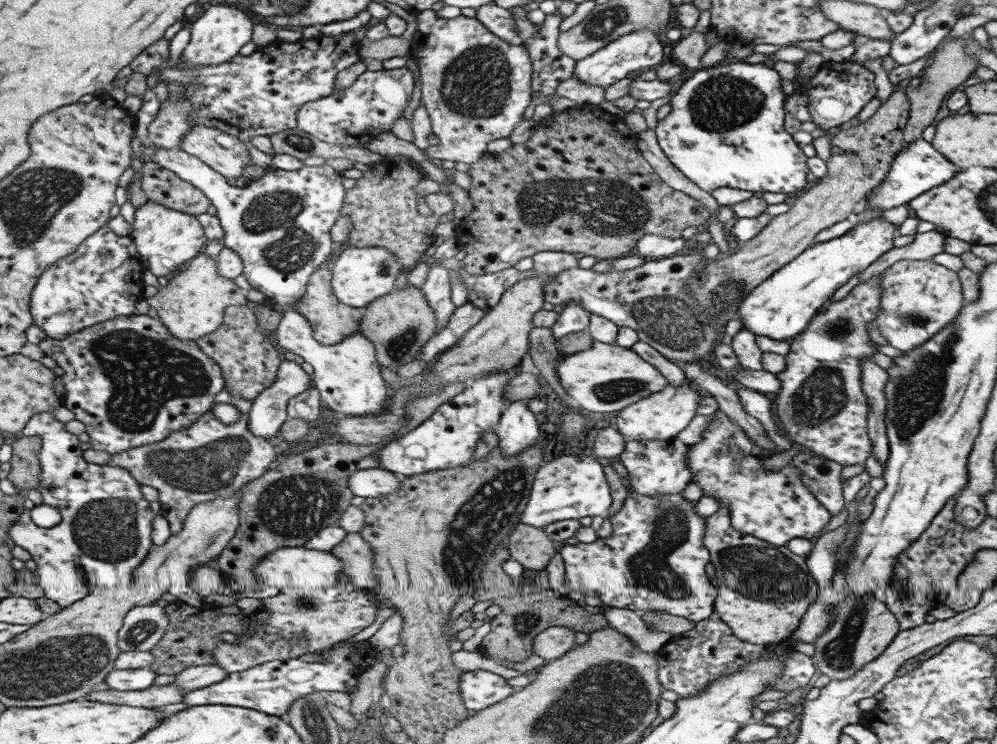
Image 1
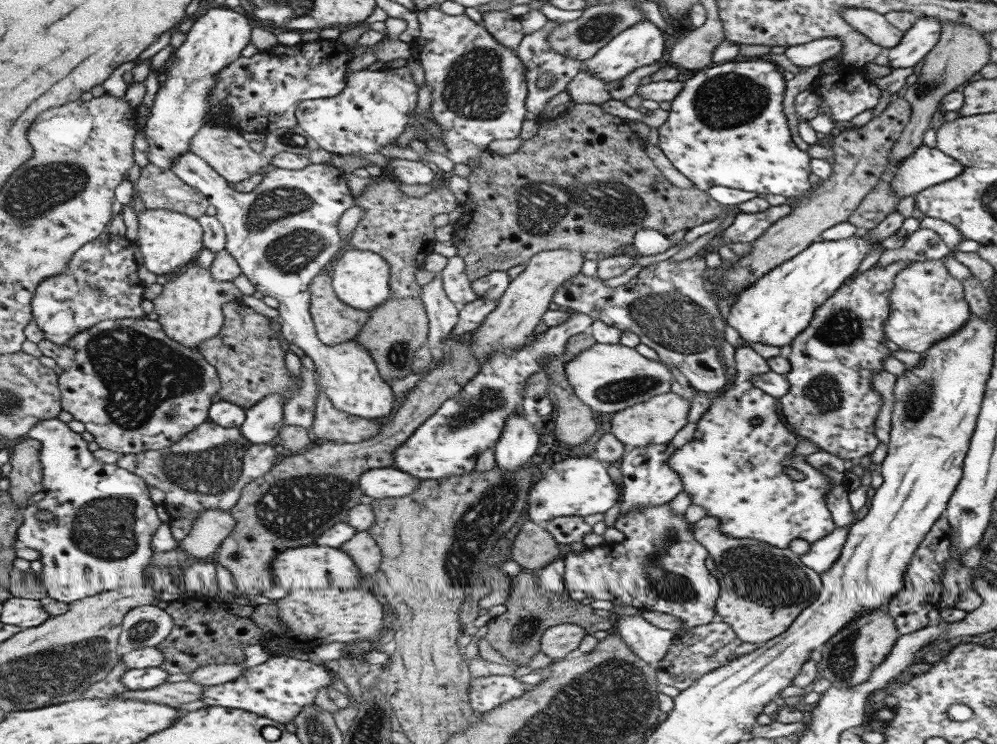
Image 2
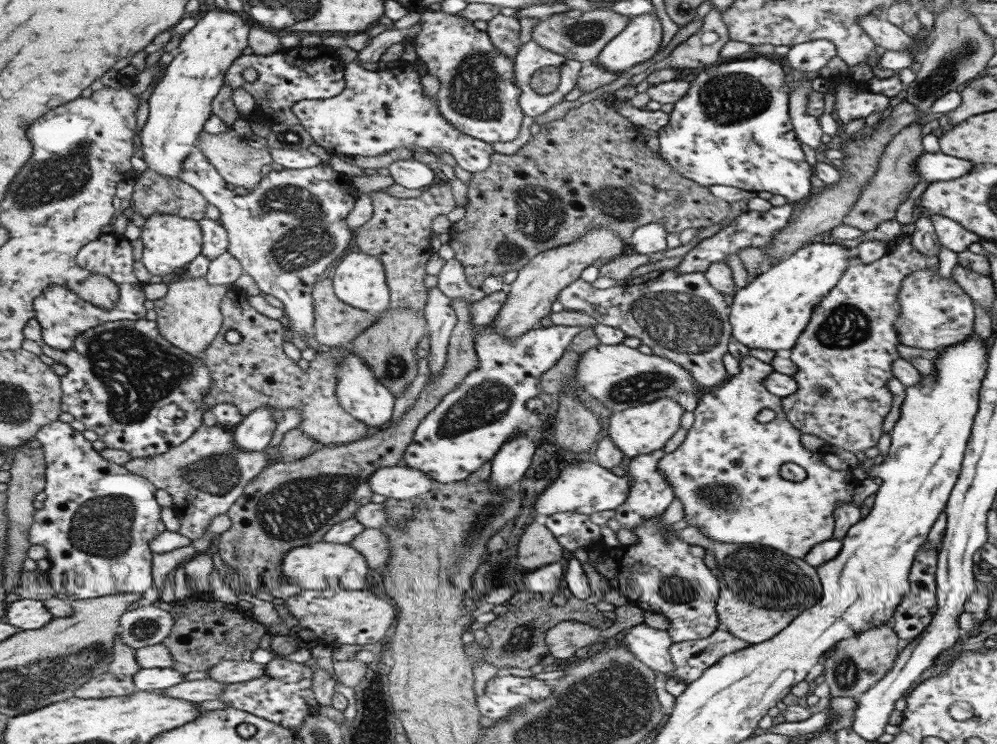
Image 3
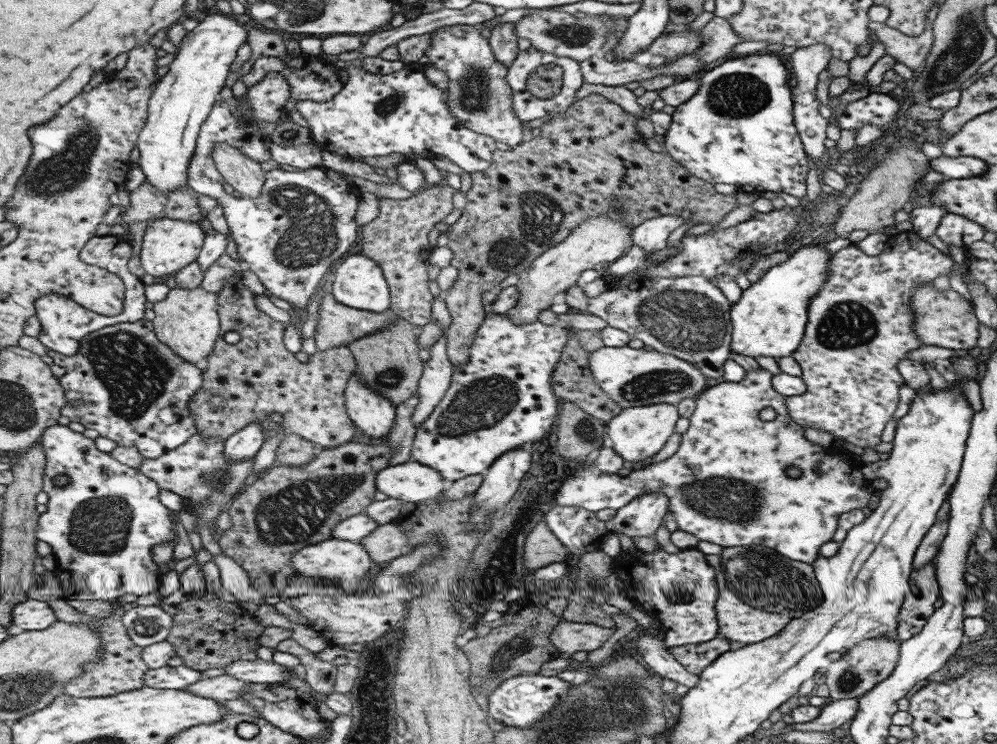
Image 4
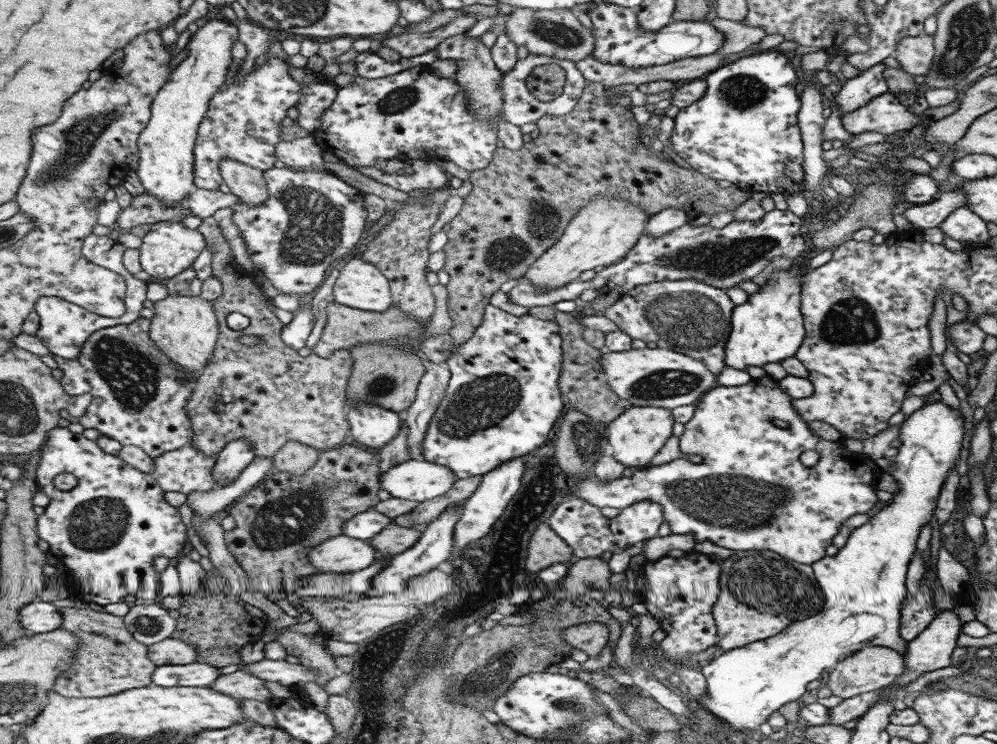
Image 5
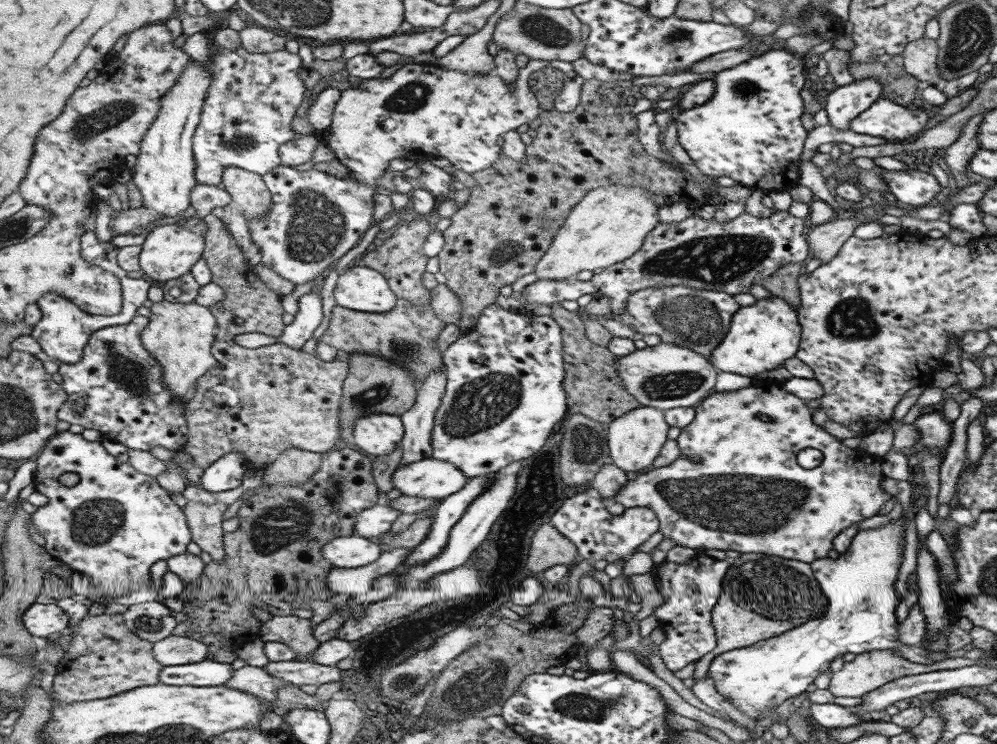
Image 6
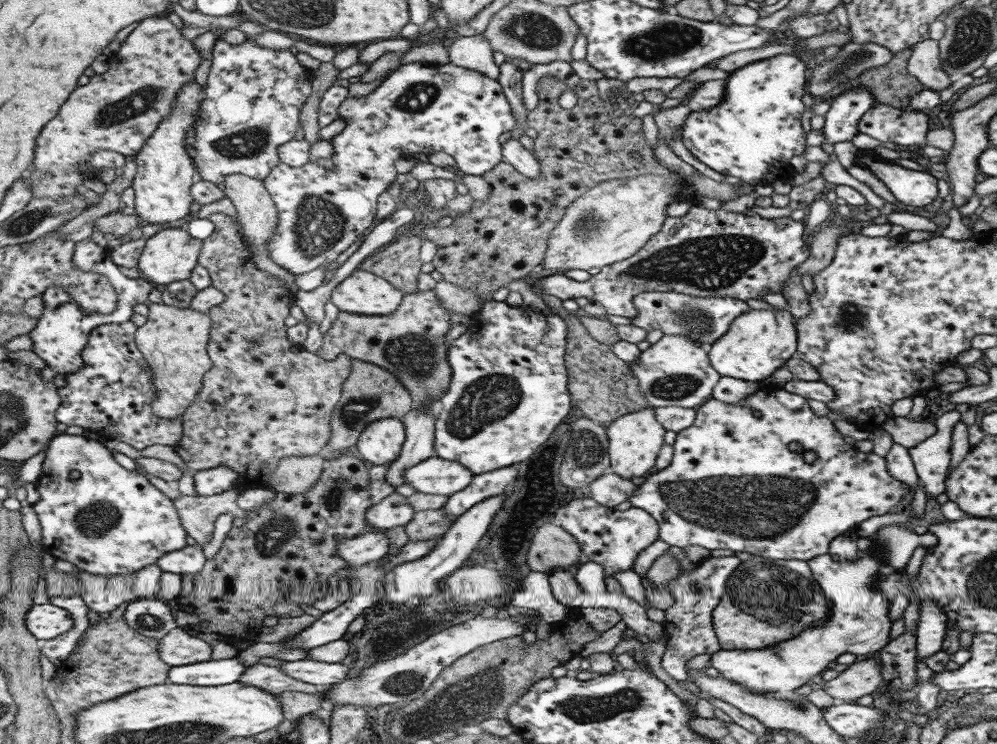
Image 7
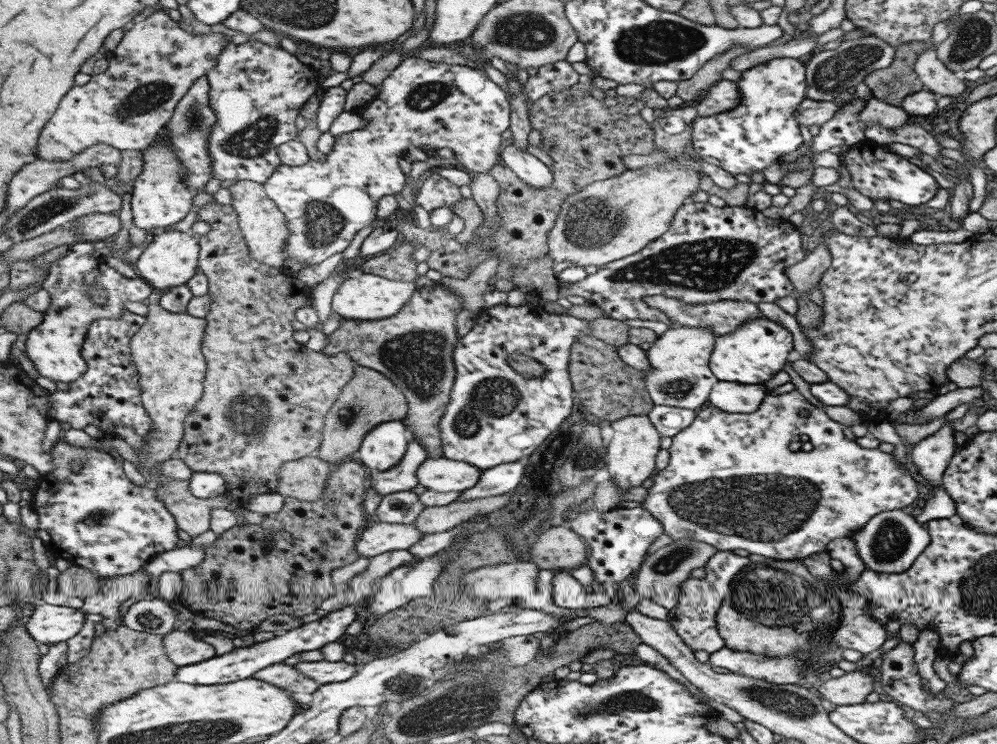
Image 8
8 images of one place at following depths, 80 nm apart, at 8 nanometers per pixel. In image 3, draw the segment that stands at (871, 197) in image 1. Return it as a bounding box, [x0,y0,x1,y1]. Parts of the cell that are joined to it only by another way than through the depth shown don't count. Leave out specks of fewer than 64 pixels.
[914,151,975,183]

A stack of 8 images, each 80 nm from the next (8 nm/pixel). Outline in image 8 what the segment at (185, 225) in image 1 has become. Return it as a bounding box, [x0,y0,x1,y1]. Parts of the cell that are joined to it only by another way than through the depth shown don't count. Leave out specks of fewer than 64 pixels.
[135,230,200,290]

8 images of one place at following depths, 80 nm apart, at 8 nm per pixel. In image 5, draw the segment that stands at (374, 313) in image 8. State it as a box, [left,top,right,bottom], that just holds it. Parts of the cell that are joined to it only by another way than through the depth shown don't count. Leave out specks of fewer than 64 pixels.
[332,259,393,313]

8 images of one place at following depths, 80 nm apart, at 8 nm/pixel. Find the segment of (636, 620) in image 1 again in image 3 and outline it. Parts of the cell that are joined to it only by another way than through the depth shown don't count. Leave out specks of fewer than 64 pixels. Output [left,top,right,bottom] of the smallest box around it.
[623,622,673,676]

